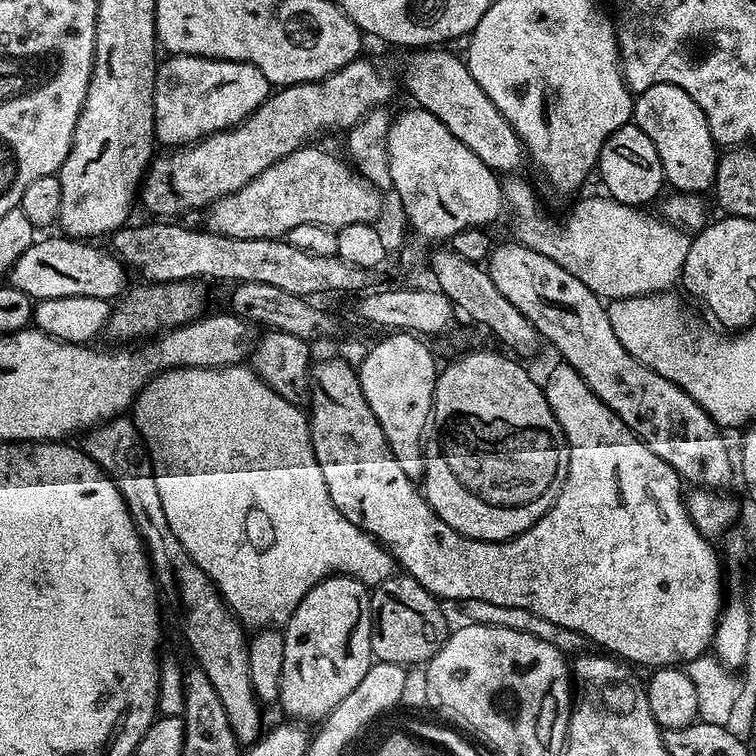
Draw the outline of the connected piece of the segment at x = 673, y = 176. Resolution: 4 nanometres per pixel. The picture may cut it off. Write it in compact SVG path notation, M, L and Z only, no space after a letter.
M655 84L639 93L632 105L632 120L654 142L662 162L664 179L677 192L704 194L713 187L718 161L718 145L712 138L706 114L682 90L673 84Z

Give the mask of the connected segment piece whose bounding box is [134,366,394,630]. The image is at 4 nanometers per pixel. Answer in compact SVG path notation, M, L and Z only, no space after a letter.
M233 366L231 368L170 368L167 372L160 373L159 376L153 376L149 380L147 386L141 390L140 395L134 401L134 419L136 421L136 429L140 432L140 436L144 440L144 444L148 448L148 454L152 458L152 472L156 475L158 482L158 498L162 498L162 511L166 513L166 522L170 522L170 530L174 530L174 535L178 537L178 542L182 542L182 546L186 550L186 554L190 554L190 558L194 558L194 562L200 569L211 578L213 584L220 591L220 597L228 603L228 608L236 616L241 624L252 630L259 630L269 626L284 626L294 614L294 610L302 602L302 598L306 598L306 594L312 589L319 580L325 580L328 576L356 576L359 568L372 568L373 581L389 580L394 575L394 561L390 553L386 551L380 543L369 532L365 532L360 525L345 520L340 513L332 507L332 500L324 491L324 479L322 478L322 466L318 462L318 458L314 454L314 446L312 445L312 425L309 417L304 416L297 405L286 402L286 398L282 398L282 394L278 394L270 386L266 386L264 381L256 375L255 371L248 366Z

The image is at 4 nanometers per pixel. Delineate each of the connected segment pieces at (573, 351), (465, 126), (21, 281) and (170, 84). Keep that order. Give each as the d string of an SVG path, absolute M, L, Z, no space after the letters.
M519 242L512 244L497 243L493 247L491 256L486 261L486 267L494 286L507 298L513 306L518 306L522 314L536 327L537 333L545 341L548 340L560 351L559 359L572 367L584 379L586 386L600 401L628 427L640 441L662 462L666 462L680 476L681 481L698 488L711 488L713 490L727 489L727 484L734 480L734 456L728 453L728 444L724 441L725 433L711 420L674 382L662 378L654 370L650 370L642 362L638 362L618 342L614 334L614 326L610 326L610 318L605 301L592 293L586 286L574 278L569 271L564 270L557 262L551 261L535 250L527 249Z
M429 46L416 50L404 64L404 88L413 96L415 103L425 108L434 118L438 118L466 146L466 150L474 150L478 158L497 174L516 174L526 164L524 143L510 126L510 122L486 98L486 90L474 82L474 74L470 74L467 63L460 60L452 52L444 52L443 47Z
M63 234L55 235L33 242L26 250L26 254L18 257L14 266L8 271L7 283L22 290L22 294L32 297L33 301L77 296L102 298L112 302L129 287L129 273L124 263L107 247L95 248L92 245L95 243L85 242L80 238L69 238Z
M173 56L156 69L154 114L156 139L164 146L187 146L240 124L270 95L268 79L253 64L211 60L205 56Z

